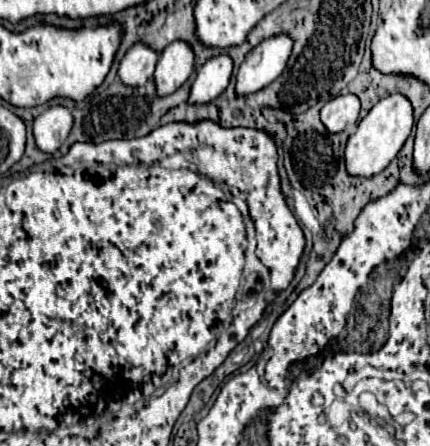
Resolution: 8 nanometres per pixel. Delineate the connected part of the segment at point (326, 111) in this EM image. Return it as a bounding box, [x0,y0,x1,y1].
[320,95,360,133]

